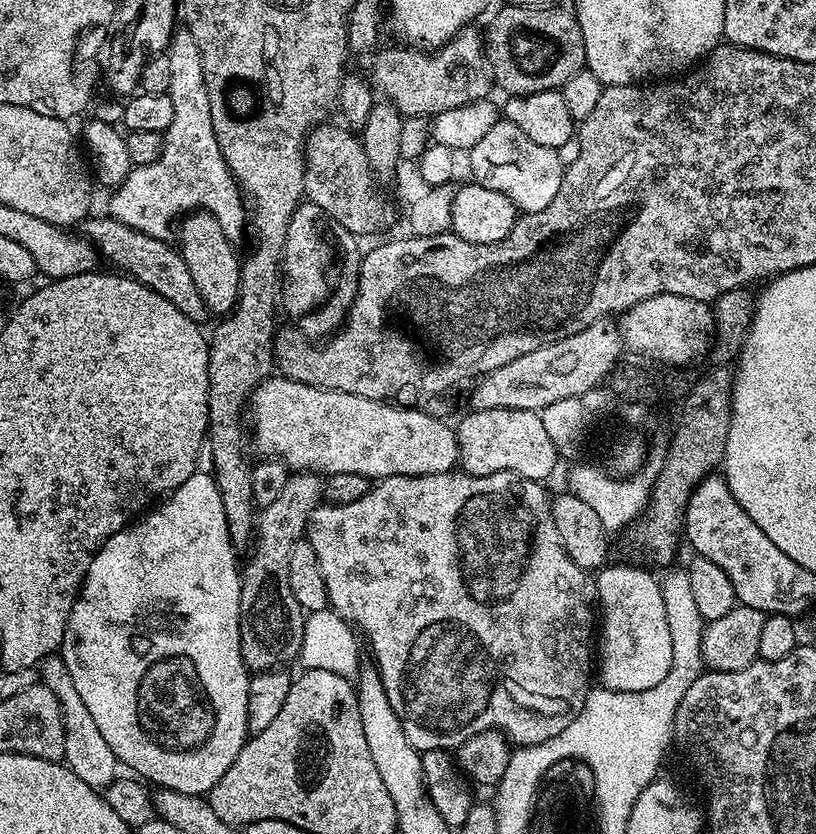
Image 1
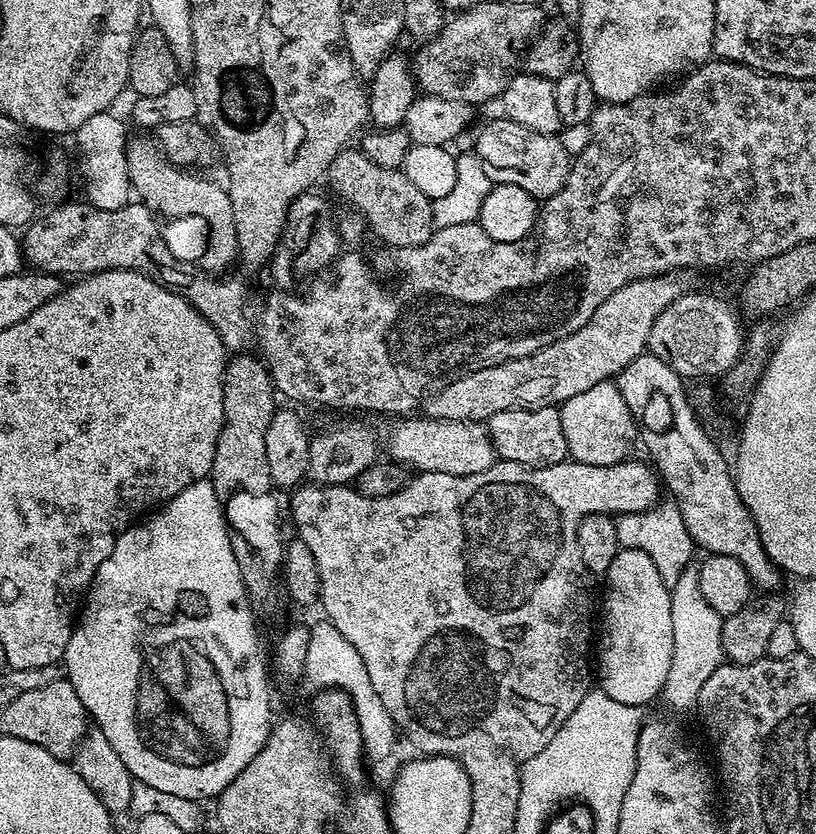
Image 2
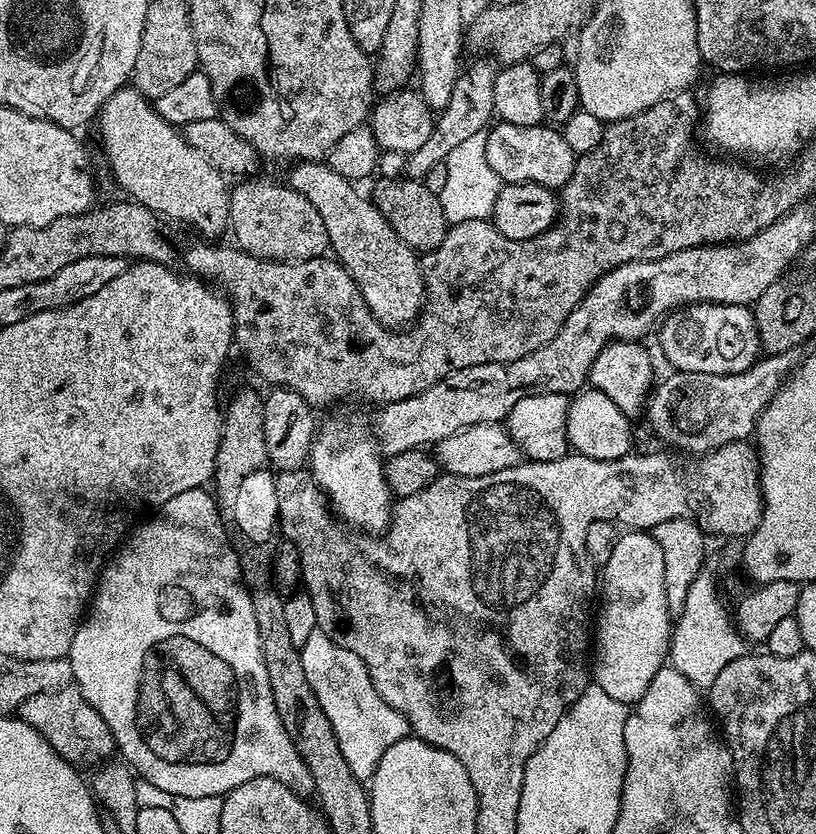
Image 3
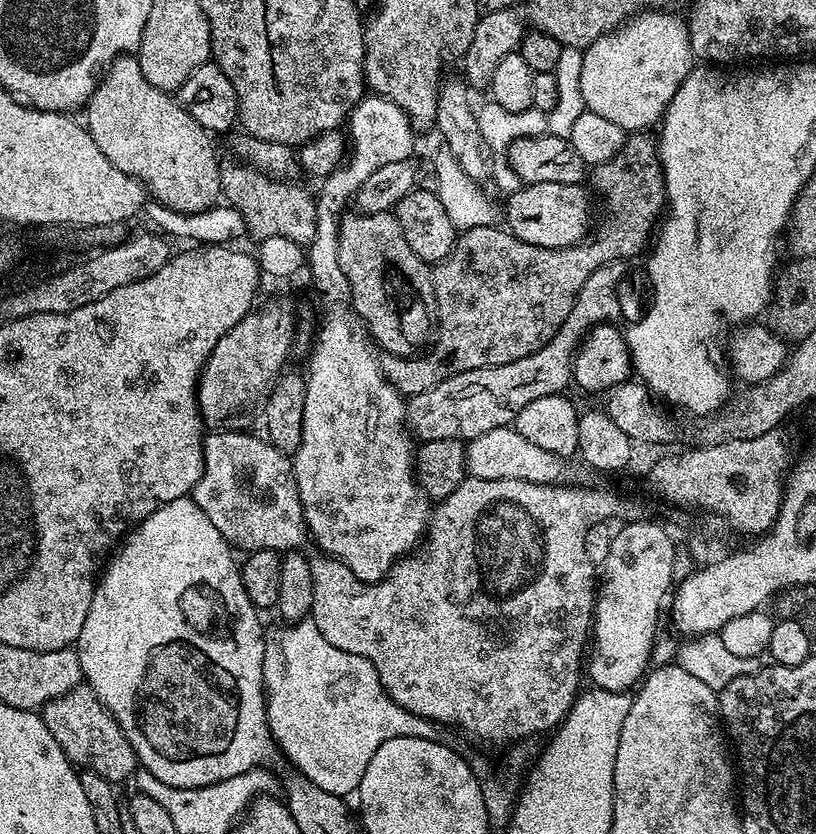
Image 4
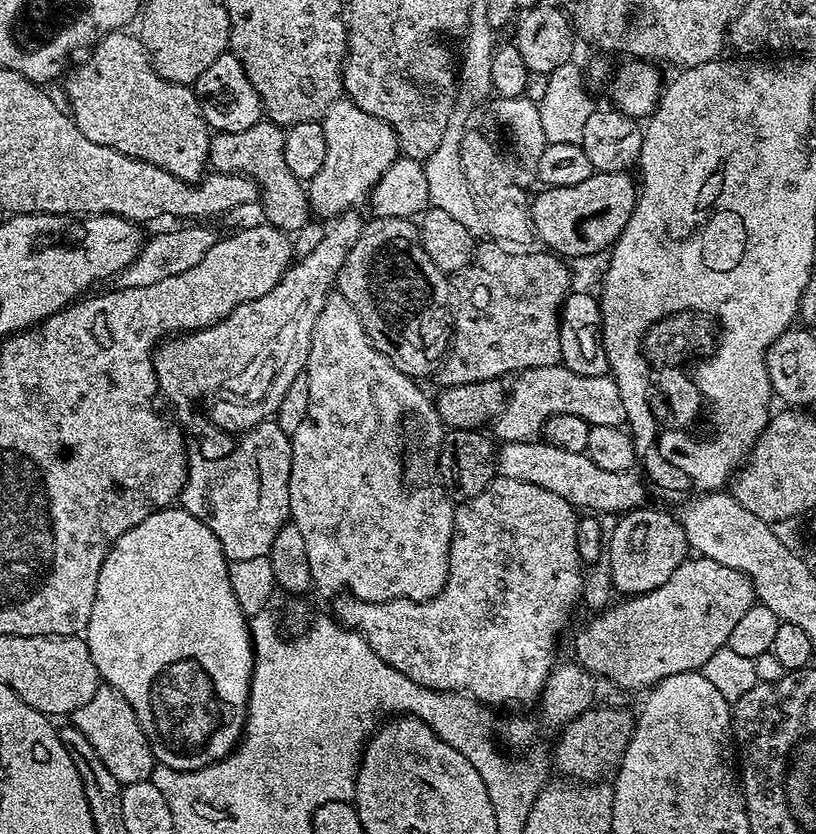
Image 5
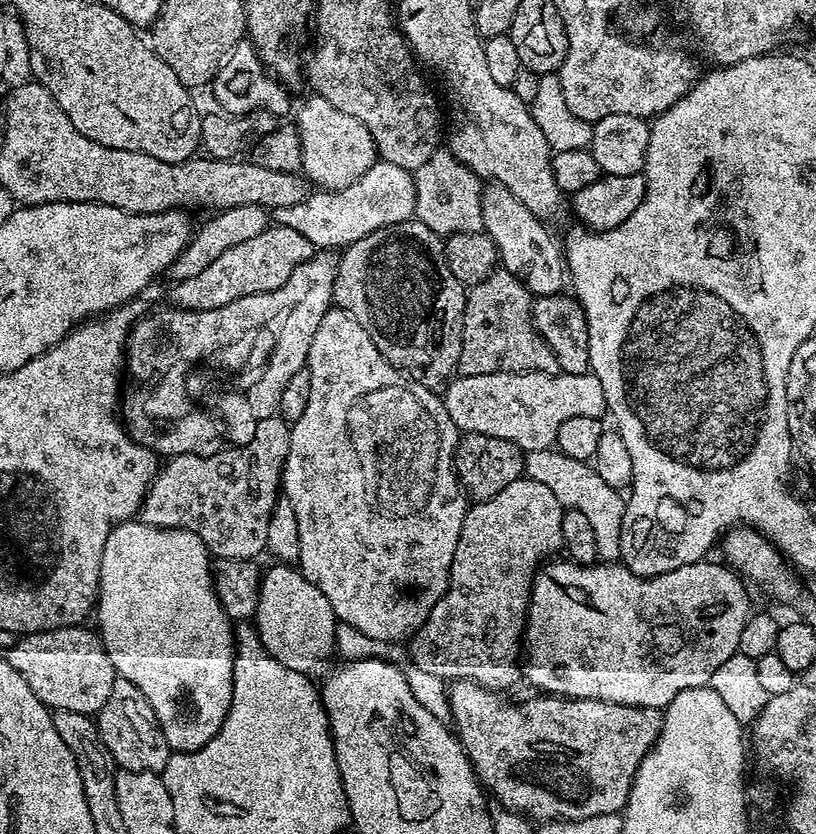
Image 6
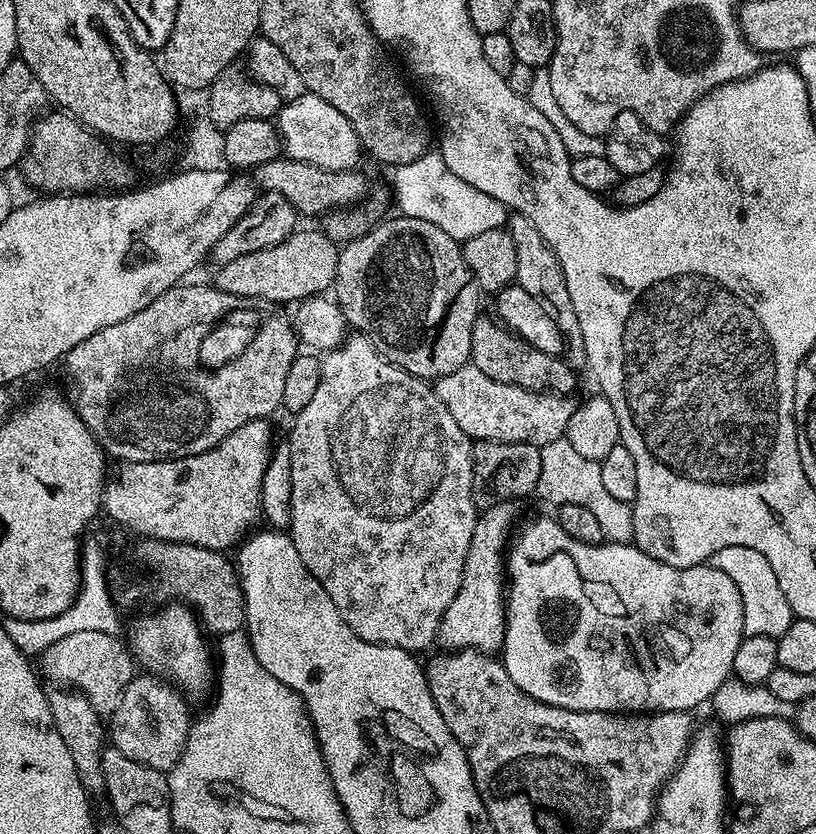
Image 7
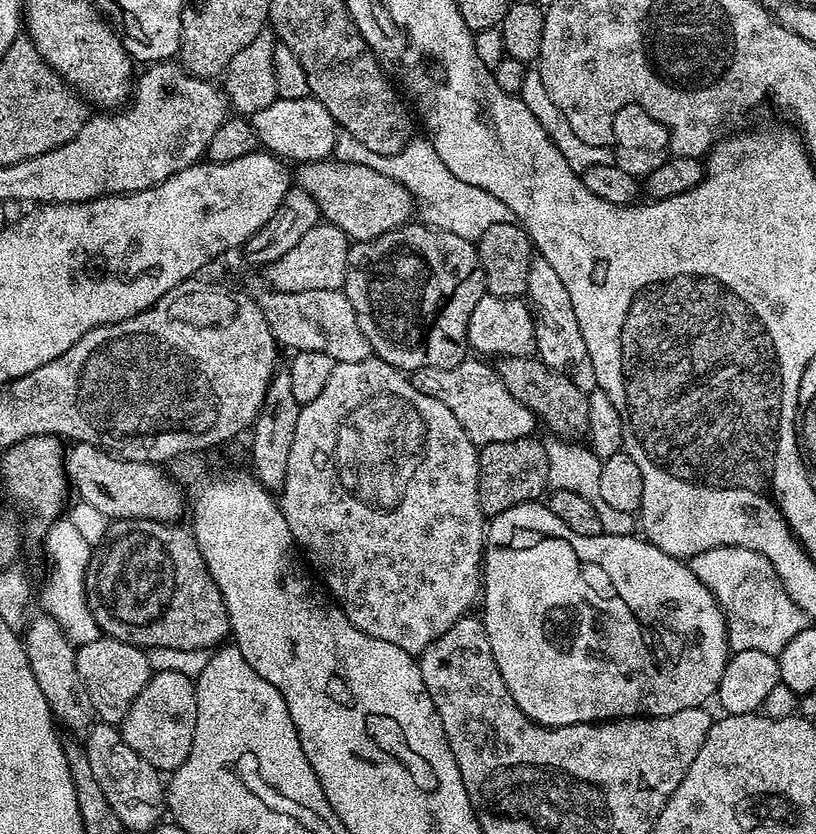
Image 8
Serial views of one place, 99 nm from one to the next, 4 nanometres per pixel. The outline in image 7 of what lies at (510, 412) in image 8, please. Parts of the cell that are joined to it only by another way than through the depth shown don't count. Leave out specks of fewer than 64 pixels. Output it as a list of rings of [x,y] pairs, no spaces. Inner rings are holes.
[[[470,362],[454,370],[454,374],[446,374],[435,381],[434,391],[442,406],[450,410],[454,422],[458,422],[460,429],[473,441],[497,440],[537,446],[554,442],[564,436],[570,414],[574,414],[577,406],[571,395],[531,392],[522,386],[494,382],[494,378],[486,378],[486,374],[482,374],[482,370]]]

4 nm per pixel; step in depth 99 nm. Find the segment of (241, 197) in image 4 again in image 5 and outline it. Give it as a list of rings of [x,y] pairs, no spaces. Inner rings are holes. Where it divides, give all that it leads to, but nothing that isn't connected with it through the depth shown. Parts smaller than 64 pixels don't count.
[[[261,118],[250,130],[213,131],[208,138],[208,164],[217,172],[238,172],[250,177],[258,189],[263,219],[275,228],[295,234],[309,223],[310,209],[305,185],[290,172],[283,158],[284,136],[285,129],[267,118]]]

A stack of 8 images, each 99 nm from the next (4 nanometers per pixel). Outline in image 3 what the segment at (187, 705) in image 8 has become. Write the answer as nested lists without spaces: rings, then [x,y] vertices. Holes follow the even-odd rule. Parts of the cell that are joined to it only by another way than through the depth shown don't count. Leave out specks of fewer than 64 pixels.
[[[75,686],[59,688],[53,692],[43,692],[34,694],[34,698],[26,698],[18,710],[19,719],[26,721],[54,750],[63,760],[69,760],[72,764],[83,766],[92,764],[99,766],[109,759],[108,755],[116,752],[116,743],[110,734],[110,726],[102,722],[102,714],[86,702],[86,698],[80,689]]]

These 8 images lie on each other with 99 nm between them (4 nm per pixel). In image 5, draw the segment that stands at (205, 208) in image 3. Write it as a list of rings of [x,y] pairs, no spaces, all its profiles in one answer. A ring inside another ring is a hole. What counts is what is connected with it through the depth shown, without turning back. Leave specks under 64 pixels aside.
[[[128,30],[107,32],[92,45],[87,56],[88,64],[80,64],[76,69],[73,67],[63,77],[62,85],[68,95],[69,109],[92,108],[92,141],[98,146],[110,146],[124,156],[150,162],[183,181],[195,183],[199,180],[208,164],[210,129],[202,118],[195,91],[187,84],[170,82],[157,74],[139,35],[132,33],[131,36]]]

